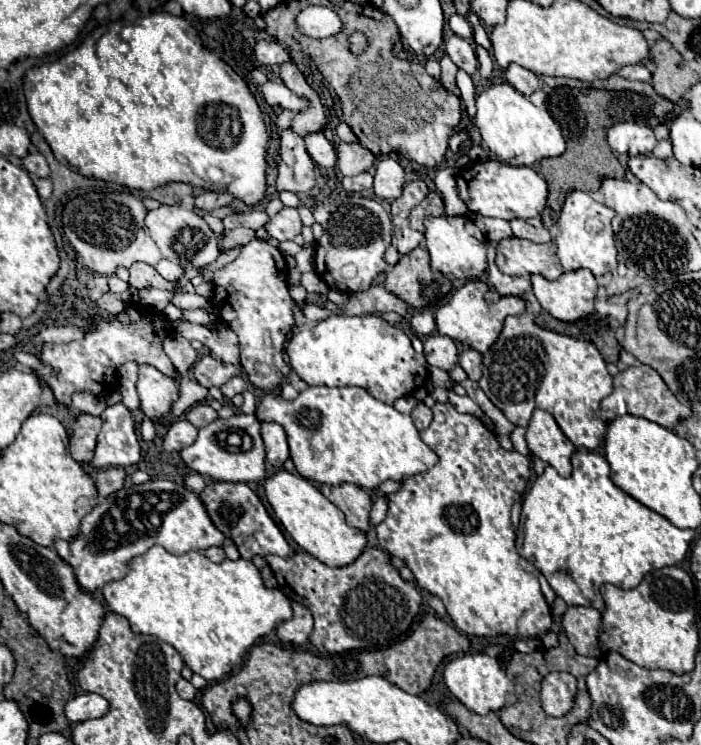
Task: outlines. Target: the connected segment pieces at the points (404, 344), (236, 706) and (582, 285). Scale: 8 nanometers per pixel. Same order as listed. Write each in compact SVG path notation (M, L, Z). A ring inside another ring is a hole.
M330 315L324 321L300 327L294 331L284 351L290 359L292 371L298 373L304 383L362 387L386 405L394 405L396 399L414 393L428 381L424 353L414 351L408 335L400 327L372 315Z
M238 697L236 701L232 701L232 713L234 717L240 721L242 727L248 727L250 723L250 715L252 715L252 705L246 697Z
M588 269L562 273L556 281L532 275L532 289L542 309L560 321L578 321L594 311L596 279Z

